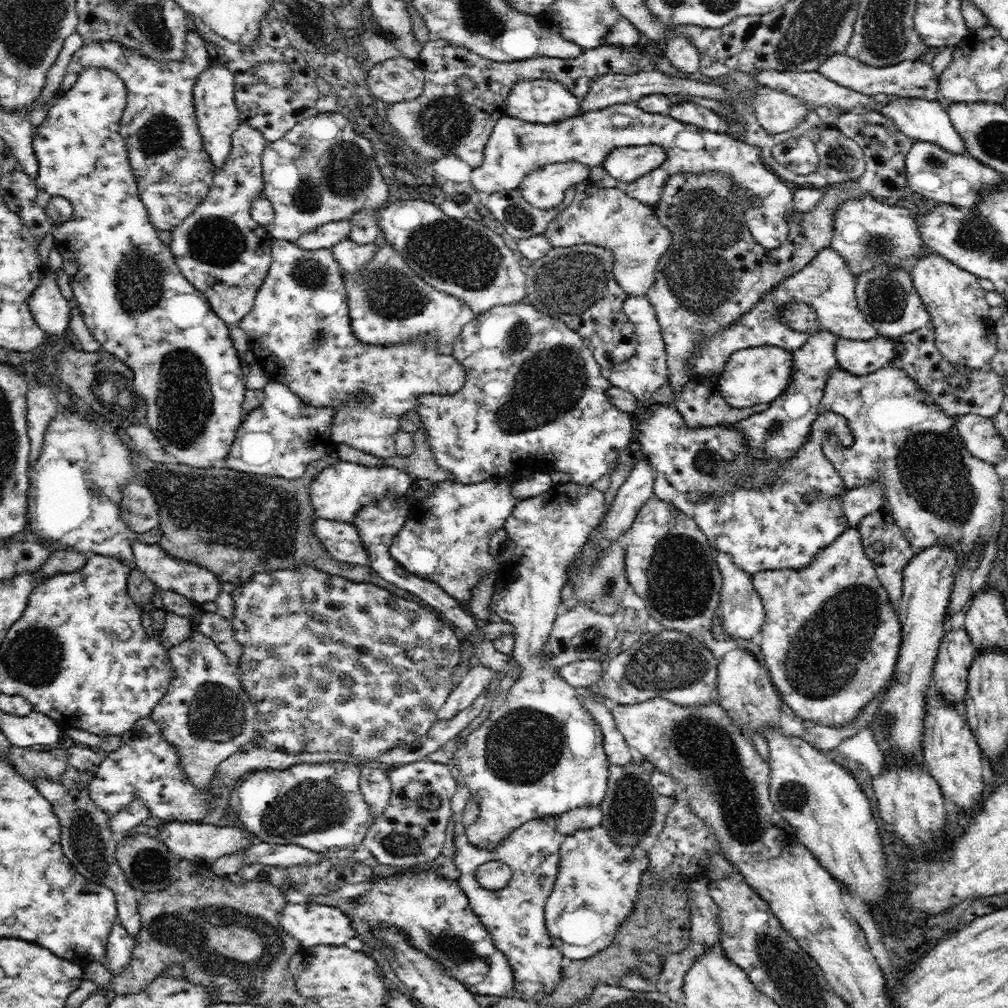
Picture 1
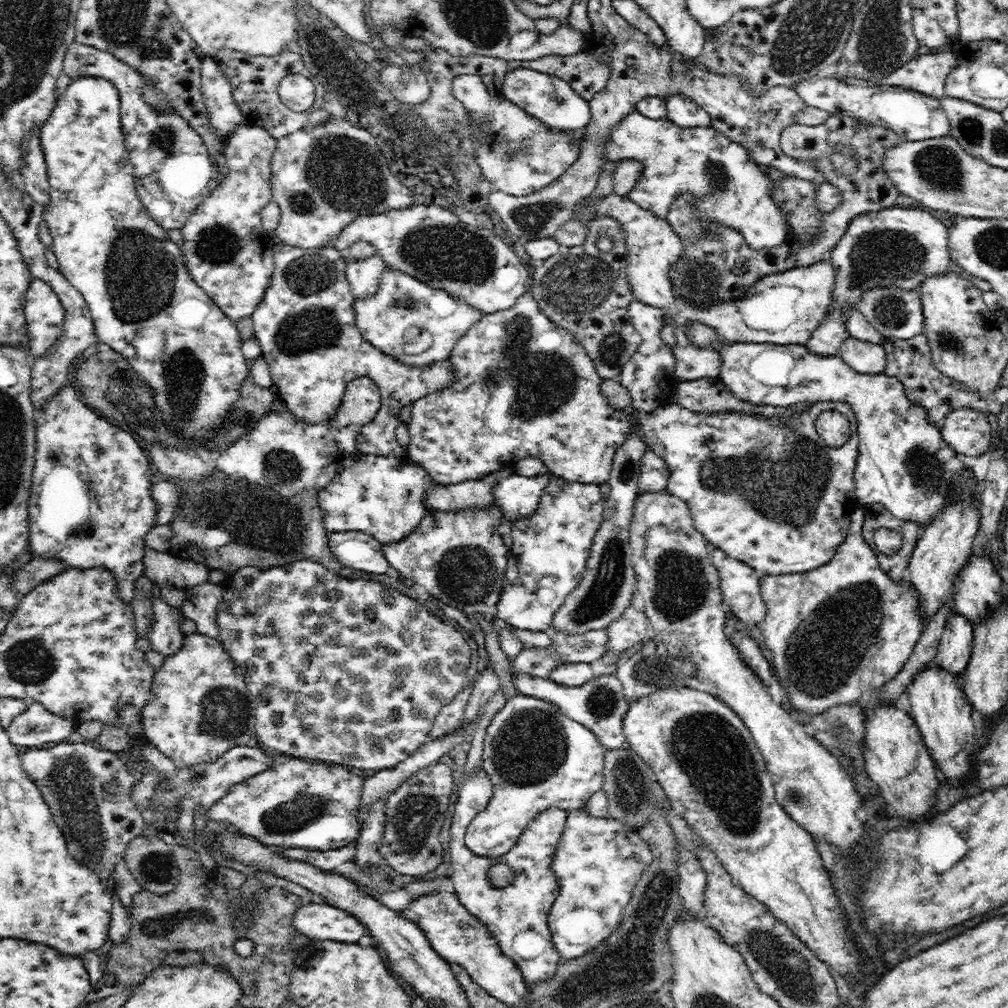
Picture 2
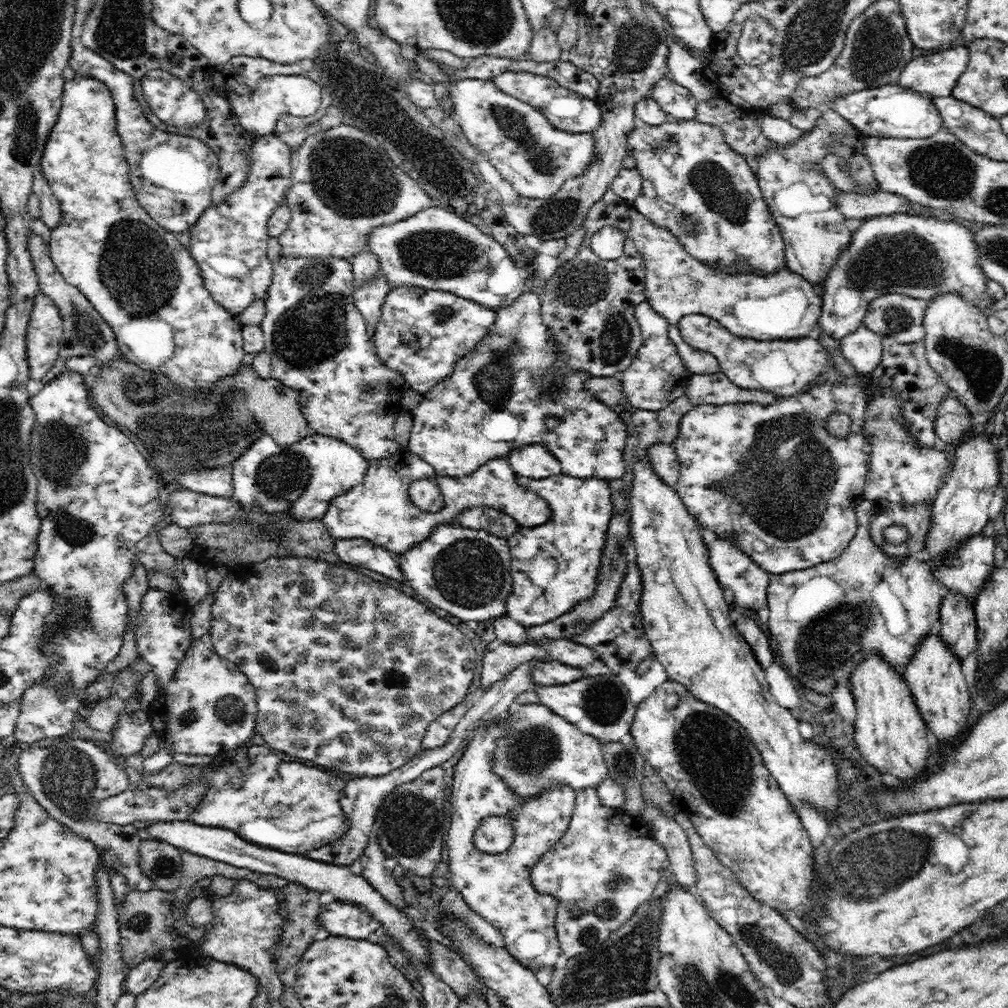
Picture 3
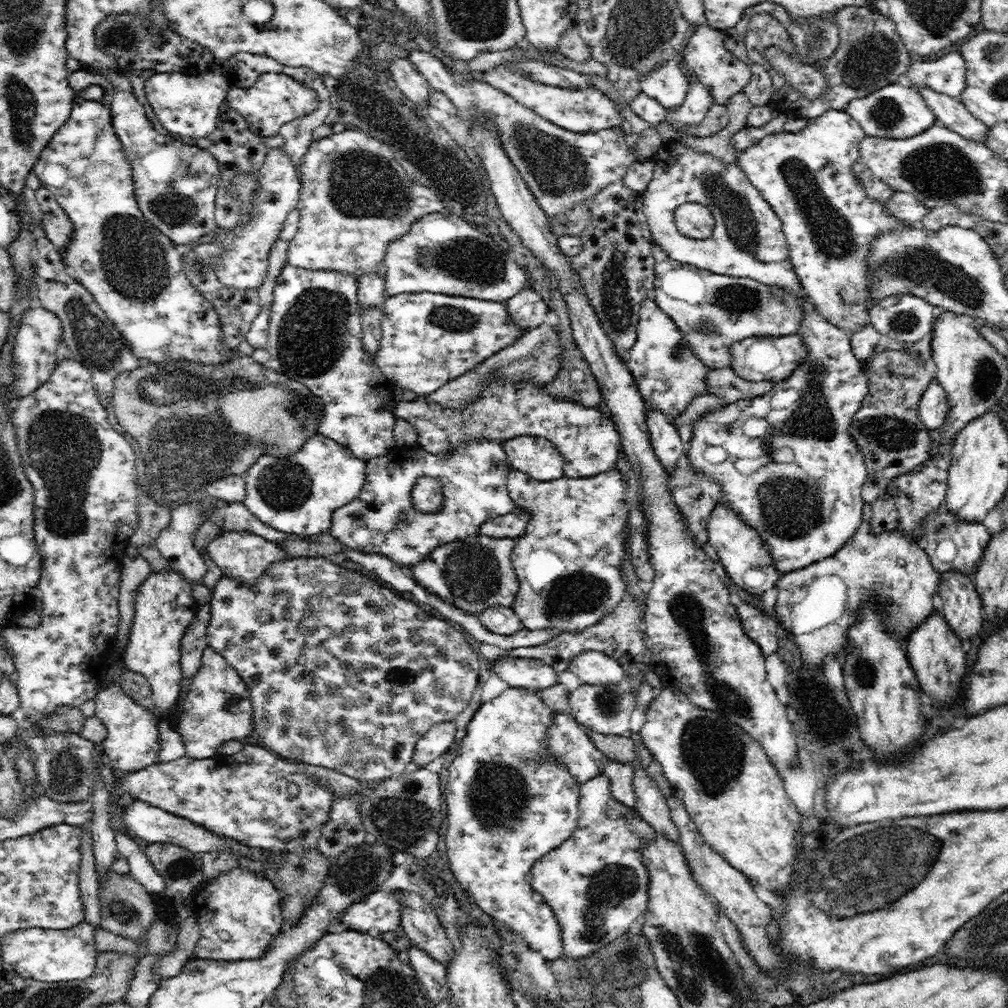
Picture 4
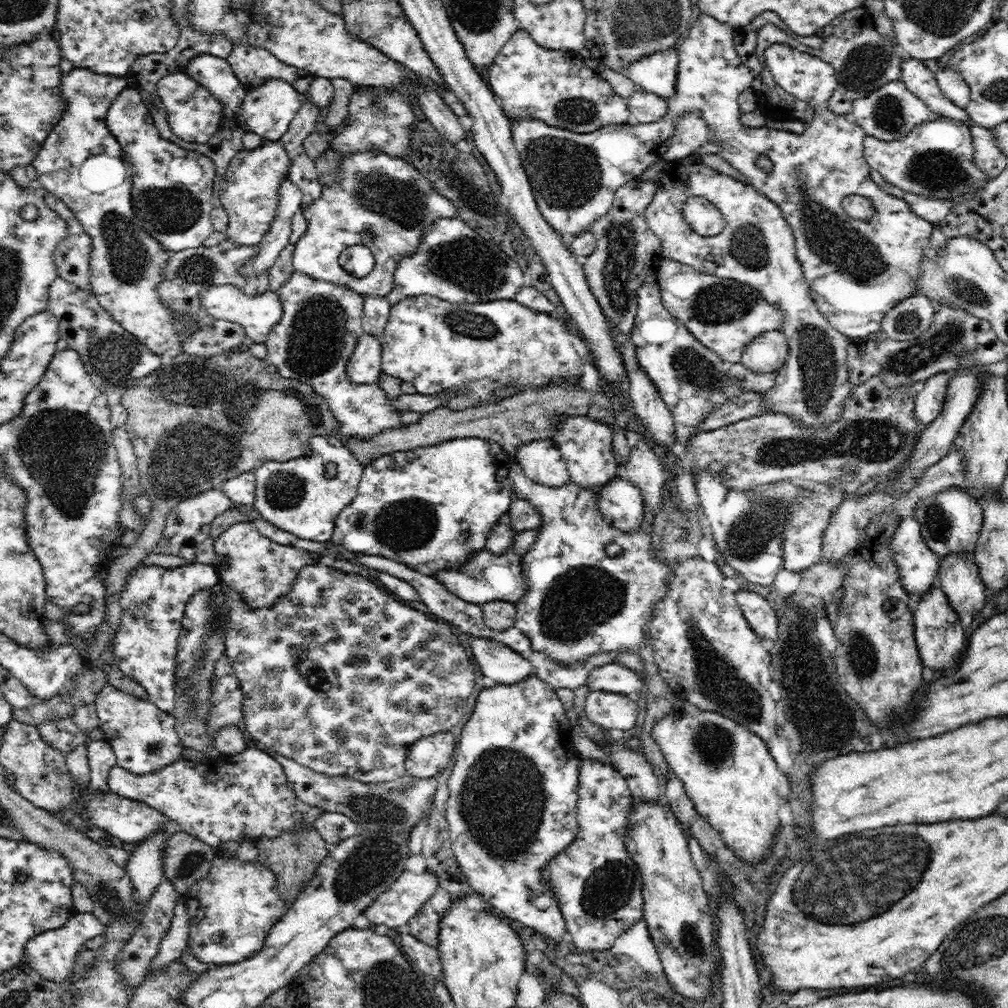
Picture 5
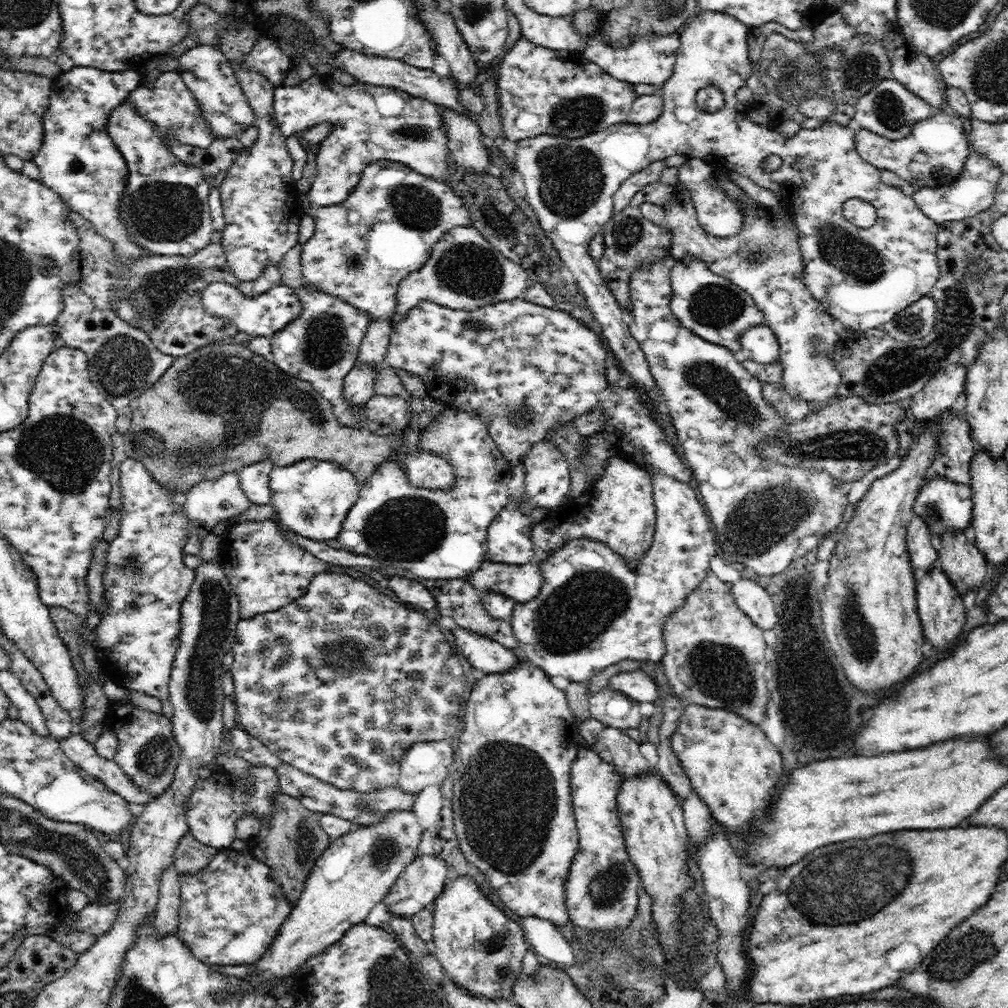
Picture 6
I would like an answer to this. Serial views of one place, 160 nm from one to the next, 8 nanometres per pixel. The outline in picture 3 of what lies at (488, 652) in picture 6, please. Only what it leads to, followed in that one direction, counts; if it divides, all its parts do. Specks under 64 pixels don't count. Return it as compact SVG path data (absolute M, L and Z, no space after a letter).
M548 658L536 663L531 675L533 684L537 686L558 686L580 680L586 673L581 668L572 668L559 660Z

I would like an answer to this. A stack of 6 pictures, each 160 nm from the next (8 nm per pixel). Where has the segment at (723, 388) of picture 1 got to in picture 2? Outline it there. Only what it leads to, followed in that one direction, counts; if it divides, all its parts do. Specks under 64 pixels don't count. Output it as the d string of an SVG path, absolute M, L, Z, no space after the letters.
M690 323L688 326L688 341L691 344L706 348L706 346L713 346L717 348L717 352L721 354L721 369L719 372L719 378L725 384L726 387L730 389L733 396L752 406L768 406L776 408L788 408L793 405L798 406L799 404L811 404L814 405L818 402L844 402L845 404L850 404L852 411L856 413L857 424L857 437L859 439L858 444L858 456L856 460L856 468L854 468L854 487L856 487L856 496L861 502L862 506L870 503L882 503L885 508L890 511L896 518L908 521L914 521L915 523L920 523L922 527L930 524L934 520L934 515L942 508L959 503L960 501L971 501L973 499L973 494L969 492L969 482L965 484L968 479L971 479L972 470L967 467L962 460L956 457L956 452L946 441L942 438L941 429L937 424L930 424L928 420L928 413L920 405L912 405L906 397L904 385L894 376L888 376L883 372L880 374L862 374L861 372L856 372L852 367L848 366L844 359L839 353L834 356L824 356L824 355L814 355L806 349L806 345L779 345L774 343L726 343L720 347L719 337L716 332L707 324L702 323Z

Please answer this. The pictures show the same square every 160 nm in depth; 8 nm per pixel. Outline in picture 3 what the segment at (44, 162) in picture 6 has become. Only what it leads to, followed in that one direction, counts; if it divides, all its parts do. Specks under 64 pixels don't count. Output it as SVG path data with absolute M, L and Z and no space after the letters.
M76 75L71 80L65 80L61 103L62 108L59 110L58 120L56 120L56 124L52 127L48 140L46 140L40 168L50 188L54 191L55 197L59 200L60 212L62 213L60 224L56 228L51 229L49 251L53 264L62 274L66 283L79 288L81 294L86 296L86 299L94 306L94 309L106 320L106 323L114 332L118 350L123 357L128 358L129 362L137 364L141 369L147 371L158 372L164 370L164 374L174 384L178 384L178 388L182 388L182 390L196 388L198 394L192 394L192 398L195 398L195 400L202 400L202 398L212 396L209 390L221 378L234 374L242 364L242 357L246 353L243 349L242 325L237 322L237 319L230 311L226 311L214 301L210 292L207 292L207 288L201 278L199 265L192 258L188 247L180 244L174 233L162 228L160 223L157 223L139 203L133 186L130 186L131 180L128 178L130 176L129 164L126 162L121 136L117 131L116 105L110 89L101 80Z

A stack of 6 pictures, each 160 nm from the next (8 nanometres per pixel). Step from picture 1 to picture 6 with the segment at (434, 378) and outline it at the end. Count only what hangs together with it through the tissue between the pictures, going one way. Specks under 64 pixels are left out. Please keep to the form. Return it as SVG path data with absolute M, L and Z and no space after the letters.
M311 285L296 289L295 292L302 304L302 314L271 337L272 362L288 375L310 382L332 404L338 422L344 427L354 426L361 419L359 412L364 407L350 407L350 403L346 403L344 380L356 363L370 318L362 310Z

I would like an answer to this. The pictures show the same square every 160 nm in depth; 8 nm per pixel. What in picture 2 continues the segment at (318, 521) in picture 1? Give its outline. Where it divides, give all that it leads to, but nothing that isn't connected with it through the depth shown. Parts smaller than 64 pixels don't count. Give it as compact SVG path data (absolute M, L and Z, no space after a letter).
M362 531L330 532L328 545L331 553L348 568L368 573L386 574L389 562L382 552L382 544L371 534Z

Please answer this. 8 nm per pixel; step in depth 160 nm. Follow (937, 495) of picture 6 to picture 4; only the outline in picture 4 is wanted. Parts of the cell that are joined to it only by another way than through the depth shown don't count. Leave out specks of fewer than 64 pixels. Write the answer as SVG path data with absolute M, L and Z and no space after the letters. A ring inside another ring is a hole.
M941 504L935 511L930 512L927 517L922 519L921 527L923 528L921 538L926 541L926 548L924 548L924 550L929 556L932 566L936 571L938 571L940 576L948 571L958 571L963 573L976 571L991 537L991 534L988 533L988 530L983 523L962 521L962 519L958 519L958 517L950 513L950 511L946 511L946 507L944 507L943 504ZM946 539L952 540L957 549L957 554L951 562L943 562L936 557L938 544L940 544L942 540Z

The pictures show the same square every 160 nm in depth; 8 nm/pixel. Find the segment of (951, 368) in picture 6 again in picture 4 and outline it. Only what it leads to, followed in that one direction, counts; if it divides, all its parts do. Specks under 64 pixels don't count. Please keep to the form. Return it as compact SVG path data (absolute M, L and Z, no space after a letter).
M934 377L923 395L917 410L919 417L926 428L936 430L944 424L950 408L944 387Z

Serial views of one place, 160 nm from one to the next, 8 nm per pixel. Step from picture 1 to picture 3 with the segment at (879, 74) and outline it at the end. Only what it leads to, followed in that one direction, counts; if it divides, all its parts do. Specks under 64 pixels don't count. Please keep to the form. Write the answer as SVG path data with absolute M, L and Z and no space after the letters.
M966 44L938 51L932 55L922 56L916 54L913 60L902 70L898 78L898 84L932 98L950 96L954 84L958 82L958 78L962 76L962 73L966 71L968 62L969 50Z

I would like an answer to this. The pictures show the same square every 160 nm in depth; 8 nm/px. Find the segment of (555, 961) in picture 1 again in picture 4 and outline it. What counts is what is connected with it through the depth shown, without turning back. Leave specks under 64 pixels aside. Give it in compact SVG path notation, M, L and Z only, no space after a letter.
M509 687L499 696L496 696L489 702L481 703L477 711L474 713L465 737L462 739L462 746L458 749L458 756L451 762L449 767L448 784L445 789L445 799L448 805L447 818L447 834L445 836L446 853L449 858L450 868L454 876L457 878L461 888L468 893L471 903L478 905L478 908L488 913L492 918L510 924L512 934L519 934L528 946L534 950L538 950L544 960L557 960L563 954L562 929L558 924L558 919L553 913L552 907L542 898L540 893L536 892L530 885L529 875L531 866L554 848L560 846L564 840L568 840L578 824L579 817L579 785L574 777L570 775L568 767L558 763L558 761L550 761L544 759L547 757L545 746L546 732L554 720L555 712L544 704L544 701L536 695L536 692L529 692L528 689Z

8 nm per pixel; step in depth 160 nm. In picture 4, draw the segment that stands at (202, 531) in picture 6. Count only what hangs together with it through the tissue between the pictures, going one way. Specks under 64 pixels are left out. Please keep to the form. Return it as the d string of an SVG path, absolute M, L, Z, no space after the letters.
M202 501L194 503L178 504L176 509L171 510L170 524L162 529L162 532L156 538L154 545L159 549L161 554L168 561L169 567L172 570L180 573L182 577L194 582L194 584L202 584L204 576L207 573L207 566L202 558L201 552L194 547L194 532L204 520L204 510L208 510Z

